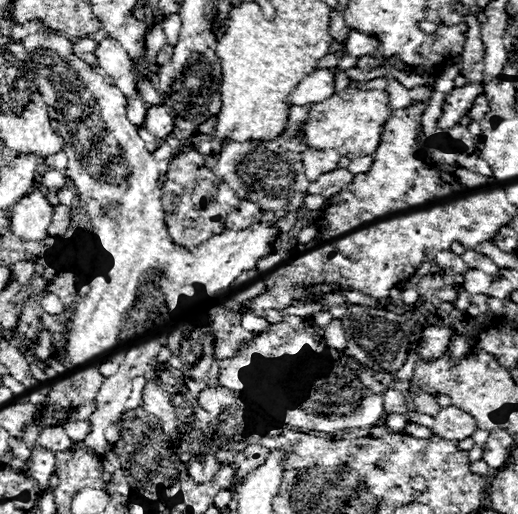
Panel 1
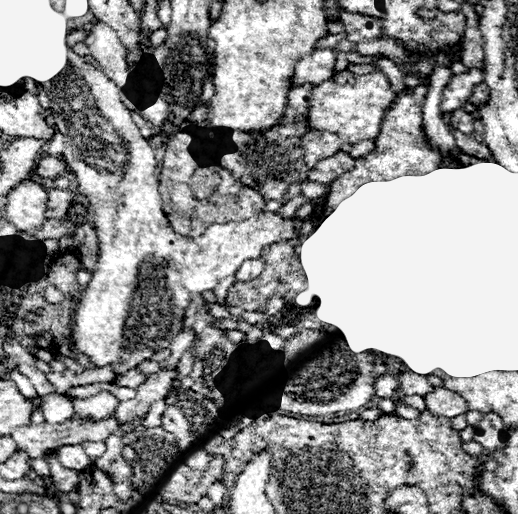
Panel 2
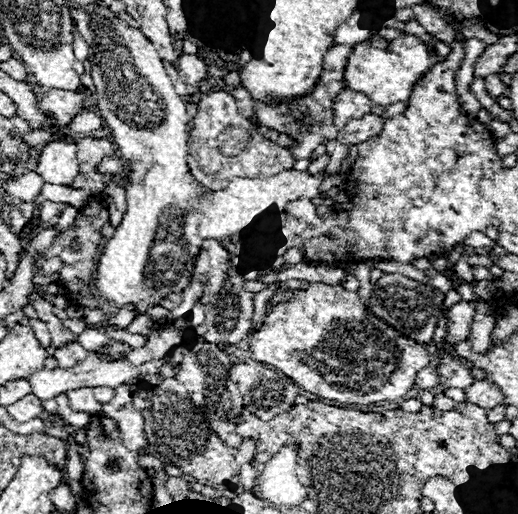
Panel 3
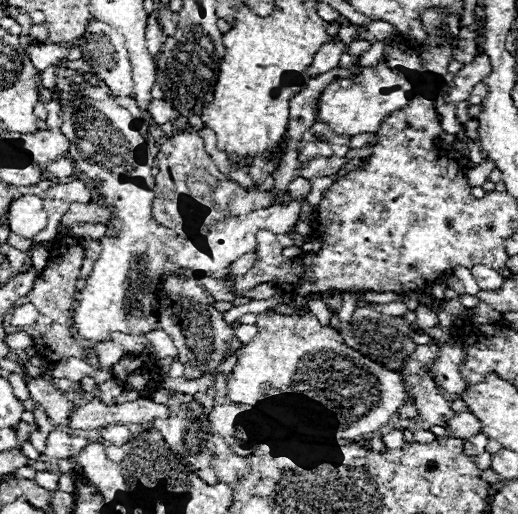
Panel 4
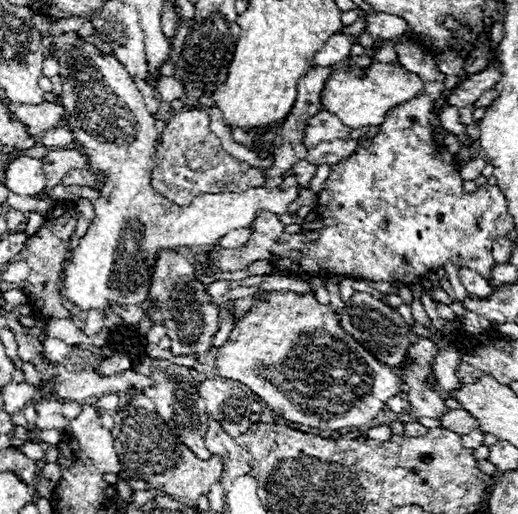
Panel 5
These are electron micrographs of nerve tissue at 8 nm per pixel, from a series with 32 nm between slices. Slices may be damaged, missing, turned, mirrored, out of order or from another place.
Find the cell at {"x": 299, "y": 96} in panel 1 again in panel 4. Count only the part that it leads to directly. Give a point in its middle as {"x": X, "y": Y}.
{"x": 328, "y": 58}

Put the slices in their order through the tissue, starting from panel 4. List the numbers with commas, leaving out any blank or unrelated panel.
4, 5, 3, 2, 1

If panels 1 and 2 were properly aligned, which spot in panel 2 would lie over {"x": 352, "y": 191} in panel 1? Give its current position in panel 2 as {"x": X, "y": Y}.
{"x": 352, "y": 178}

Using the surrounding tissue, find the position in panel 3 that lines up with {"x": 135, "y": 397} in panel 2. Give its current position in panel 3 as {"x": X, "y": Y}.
{"x": 147, "y": 345}

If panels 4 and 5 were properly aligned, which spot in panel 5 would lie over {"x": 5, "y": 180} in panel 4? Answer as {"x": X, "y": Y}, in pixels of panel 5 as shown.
{"x": 5, "y": 143}

